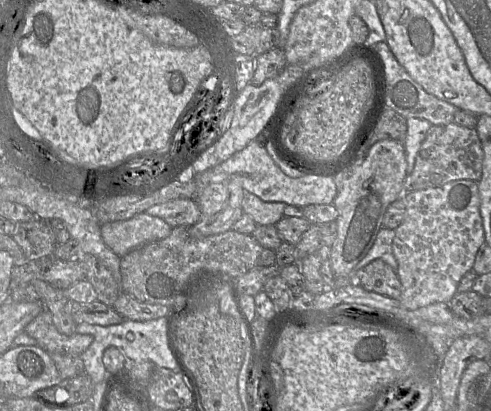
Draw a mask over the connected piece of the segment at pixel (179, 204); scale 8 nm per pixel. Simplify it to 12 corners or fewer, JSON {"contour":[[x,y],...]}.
{"contour":[[178,198],[145,211],[172,228],[192,226],[201,211],[195,199]]}

